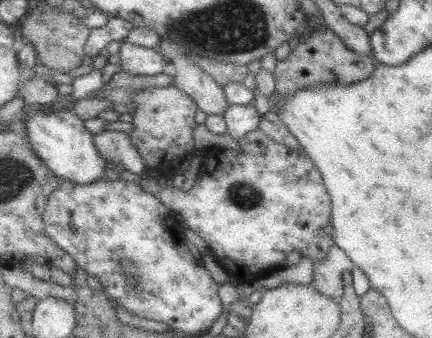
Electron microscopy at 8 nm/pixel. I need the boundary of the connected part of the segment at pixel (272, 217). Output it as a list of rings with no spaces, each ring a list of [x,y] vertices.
[[[258,128],[247,131],[247,136],[238,141],[241,151],[218,148],[215,154],[213,149],[208,149],[194,186],[185,192],[163,187],[163,204],[184,219],[188,229],[206,242],[215,260],[229,275],[235,275],[241,284],[254,285],[255,281],[268,273],[281,271],[285,256],[293,250],[309,258],[311,264],[325,260],[329,248],[334,245],[330,222],[331,201],[312,160],[304,151],[291,150],[271,140]]]

